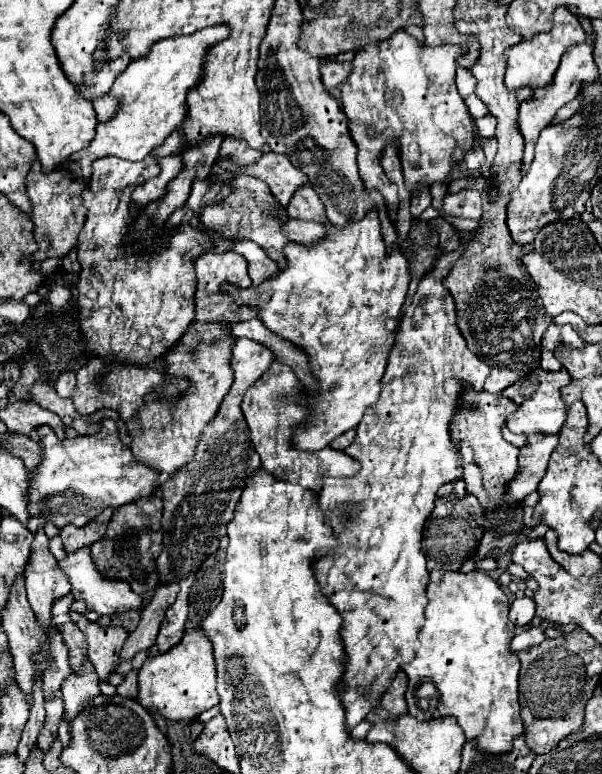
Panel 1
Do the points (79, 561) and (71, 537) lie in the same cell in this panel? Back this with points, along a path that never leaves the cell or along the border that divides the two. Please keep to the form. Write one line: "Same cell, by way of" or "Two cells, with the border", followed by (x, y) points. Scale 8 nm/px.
Two cells, with the border (59, 536), (60, 540), (62, 541), (64, 550), (66, 552), (74, 553), (75, 551), (78, 551), (80, 548), (89, 547)

